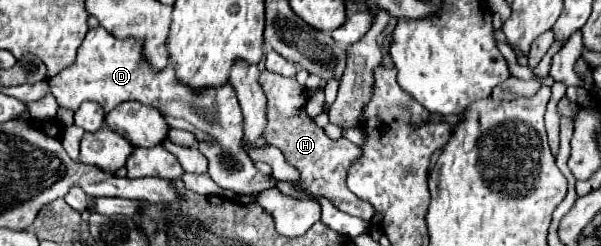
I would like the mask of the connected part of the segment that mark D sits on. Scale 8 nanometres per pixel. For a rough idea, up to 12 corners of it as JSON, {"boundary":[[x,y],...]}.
{"boundary":[[88,30],[48,84],[62,108],[138,100],[210,136],[196,148],[220,188],[276,186],[242,148],[232,86],[188,96],[136,40]]}

